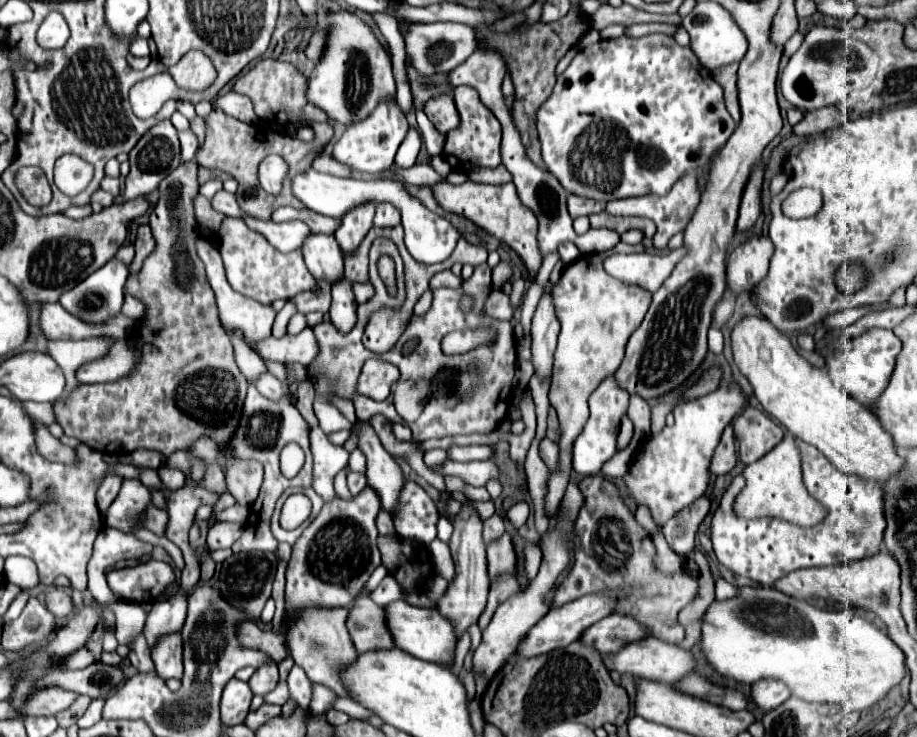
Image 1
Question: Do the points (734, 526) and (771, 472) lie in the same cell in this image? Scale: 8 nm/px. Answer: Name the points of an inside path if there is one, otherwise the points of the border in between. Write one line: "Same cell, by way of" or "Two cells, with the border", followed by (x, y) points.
Two cells, with the border (742, 474), (746, 480), (746, 486), (735, 500), (735, 510), (739, 516), (744, 516), (745, 518), (774, 516), (801, 526)

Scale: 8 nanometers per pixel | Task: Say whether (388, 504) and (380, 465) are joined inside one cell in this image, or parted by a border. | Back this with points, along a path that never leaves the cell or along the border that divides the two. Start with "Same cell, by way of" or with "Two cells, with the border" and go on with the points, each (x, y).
Same cell, by way of (380, 477)

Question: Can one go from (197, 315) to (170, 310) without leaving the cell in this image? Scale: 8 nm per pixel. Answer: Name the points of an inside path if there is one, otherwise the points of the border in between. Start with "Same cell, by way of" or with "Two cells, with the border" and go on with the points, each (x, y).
Same cell, by way of (183, 311)

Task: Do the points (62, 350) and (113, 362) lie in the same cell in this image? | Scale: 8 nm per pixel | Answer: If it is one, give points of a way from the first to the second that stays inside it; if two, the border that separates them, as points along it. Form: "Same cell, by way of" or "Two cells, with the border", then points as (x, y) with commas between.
Two cells, with the border (81, 384), (76, 379), (76, 371), (86, 363), (102, 359), (103, 357), (105, 357), (110, 352), (110, 349), (113, 347), (113, 342)

